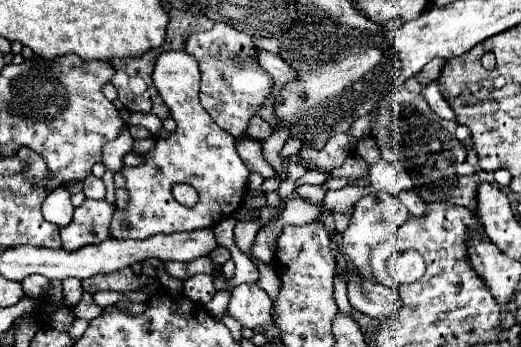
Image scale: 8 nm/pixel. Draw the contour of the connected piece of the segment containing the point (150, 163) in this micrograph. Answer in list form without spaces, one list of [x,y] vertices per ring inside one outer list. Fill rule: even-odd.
[[[183,51],[161,53],[153,69],[153,83],[167,107],[173,107],[177,129],[167,139],[157,139],[153,149],[141,155],[145,159],[143,165],[121,169],[129,205],[113,213],[109,230],[116,239],[147,239],[151,235],[213,227],[225,217],[235,215],[247,195],[249,169],[237,155],[235,139],[225,129],[219,129],[199,103],[199,67],[195,57]],[[175,183],[195,187],[199,203],[195,207],[179,205],[171,195]],[[123,221],[129,223],[129,229],[123,229]]]

